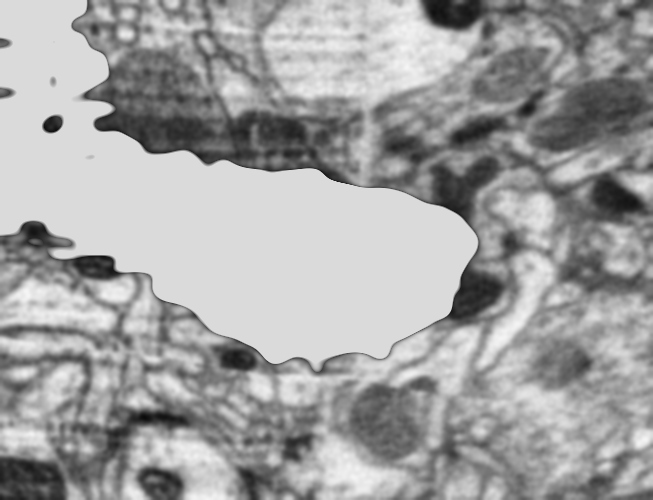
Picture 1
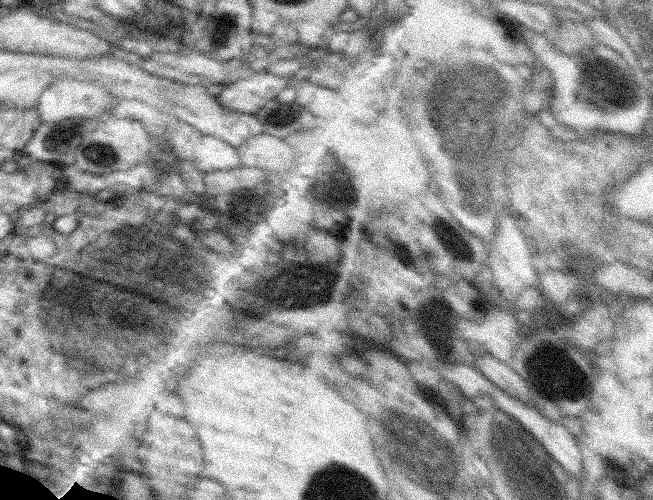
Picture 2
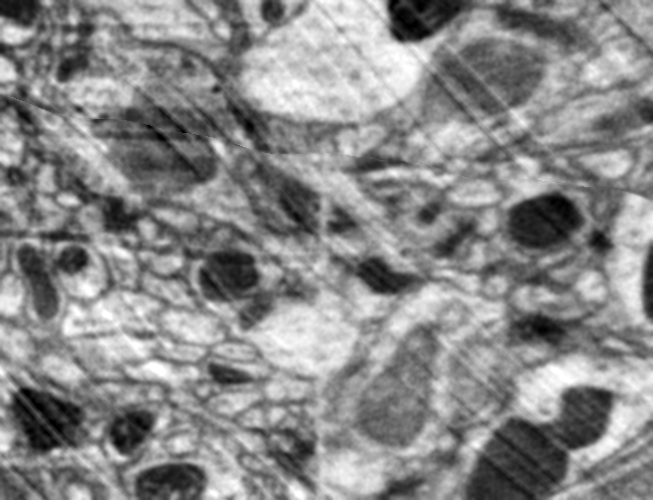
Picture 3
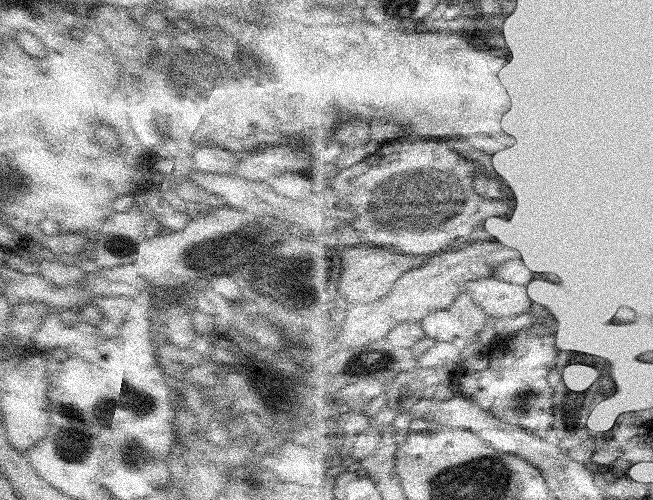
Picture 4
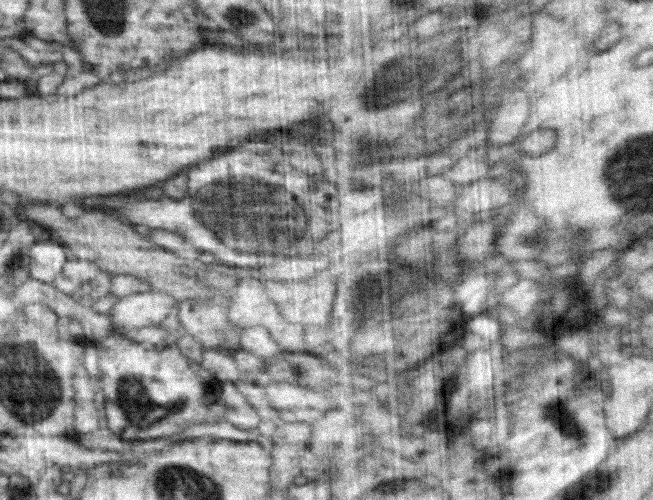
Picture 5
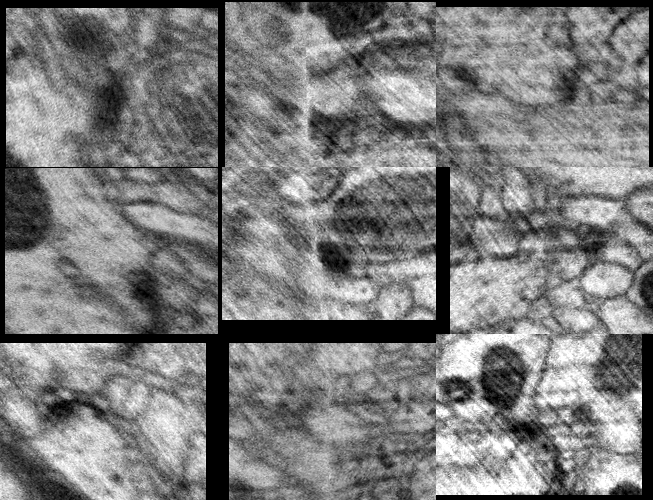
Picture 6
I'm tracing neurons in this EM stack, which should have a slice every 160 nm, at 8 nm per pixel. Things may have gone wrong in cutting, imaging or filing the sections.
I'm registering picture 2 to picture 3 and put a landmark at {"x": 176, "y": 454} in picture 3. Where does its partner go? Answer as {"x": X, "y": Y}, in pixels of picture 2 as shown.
{"x": 283, "y": 17}

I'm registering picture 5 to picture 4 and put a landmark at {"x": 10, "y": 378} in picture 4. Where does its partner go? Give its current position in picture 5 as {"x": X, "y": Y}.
{"x": 648, "y": 367}

